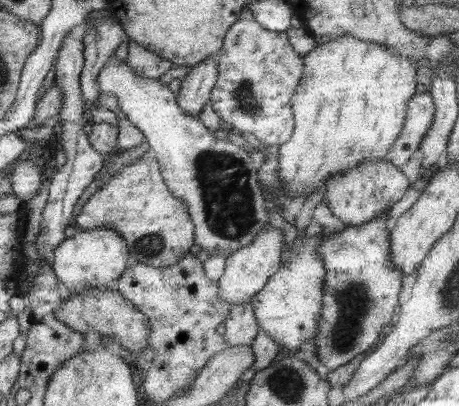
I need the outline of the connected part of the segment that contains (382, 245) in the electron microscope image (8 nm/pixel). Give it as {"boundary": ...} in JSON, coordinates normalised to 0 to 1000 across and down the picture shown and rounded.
{"boundary":[[[841,525],[791,557],[752,559],[739,574],[697,596],[697,631],[712,682],[706,682],[704,761],[695,791],[695,820],[684,830],[688,879],[712,916],[728,916],[797,865],[832,815],[858,756],[867,751],[867,722],[876,707],[876,675],[854,655],[852,601],[841,571]]]}

